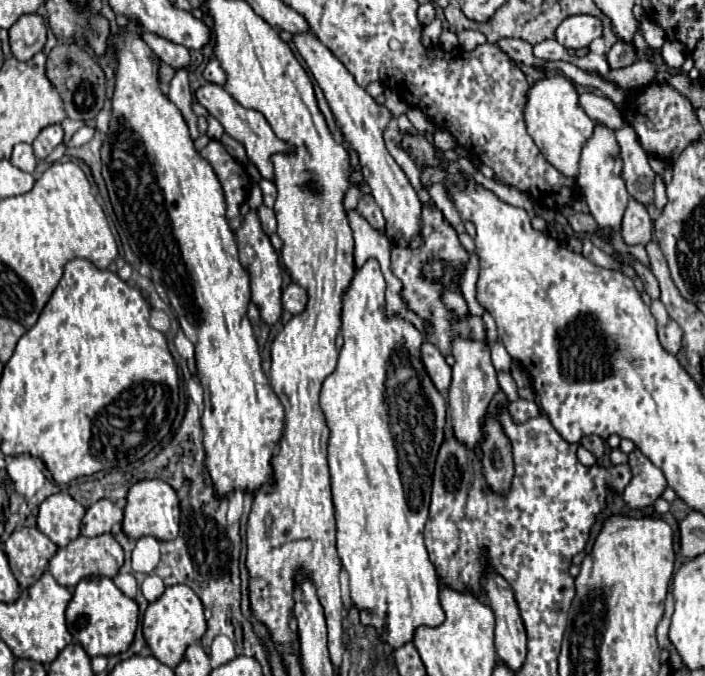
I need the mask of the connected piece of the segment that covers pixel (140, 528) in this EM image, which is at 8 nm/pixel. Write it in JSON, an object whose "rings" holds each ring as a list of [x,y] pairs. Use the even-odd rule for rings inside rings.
{"rings":[[[145,479],[135,483],[127,493],[127,505],[123,511],[123,533],[139,539],[151,535],[159,541],[171,541],[179,533],[179,497],[173,487],[161,479]]]}

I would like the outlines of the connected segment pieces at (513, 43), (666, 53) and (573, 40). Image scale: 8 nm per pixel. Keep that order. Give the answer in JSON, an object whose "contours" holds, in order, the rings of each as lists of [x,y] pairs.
{"contours":[[[[499,39],[495,45],[517,63],[525,63],[529,67],[541,67],[545,63],[533,55],[533,45],[525,43],[523,39]]],[[[667,39],[661,48],[661,55],[670,68],[676,69],[683,65],[688,52],[686,47],[679,41]]],[[[573,15],[567,17],[555,31],[555,39],[565,49],[583,49],[597,37],[601,37],[601,21],[591,15]]]]}

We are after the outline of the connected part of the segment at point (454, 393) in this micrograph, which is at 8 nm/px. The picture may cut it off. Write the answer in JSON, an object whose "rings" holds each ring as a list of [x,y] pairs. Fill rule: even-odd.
{"rings":[[[455,339],[453,343],[453,381],[449,389],[449,407],[451,407],[451,427],[455,433],[455,439],[459,443],[465,443],[471,451],[481,443],[481,421],[485,417],[485,409],[491,401],[491,397],[497,393],[497,371],[491,365],[489,347],[481,341],[471,339]]]}

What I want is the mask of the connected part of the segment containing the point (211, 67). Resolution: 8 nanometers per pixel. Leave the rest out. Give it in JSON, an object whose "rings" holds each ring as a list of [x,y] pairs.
{"rings":[[[211,59],[207,65],[205,65],[205,71],[203,71],[203,77],[211,83],[217,83],[217,85],[223,85],[225,83],[225,75],[223,75],[223,69],[219,67],[217,59]]]}

